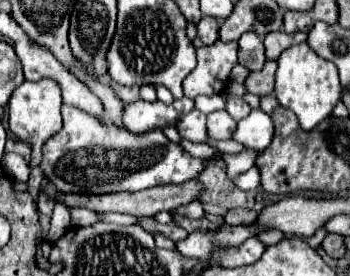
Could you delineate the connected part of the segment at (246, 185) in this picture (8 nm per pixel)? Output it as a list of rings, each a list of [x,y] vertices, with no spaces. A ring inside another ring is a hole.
[[[253,166],[247,172],[239,175],[233,183],[243,191],[258,188],[260,186],[260,174],[257,167]]]

